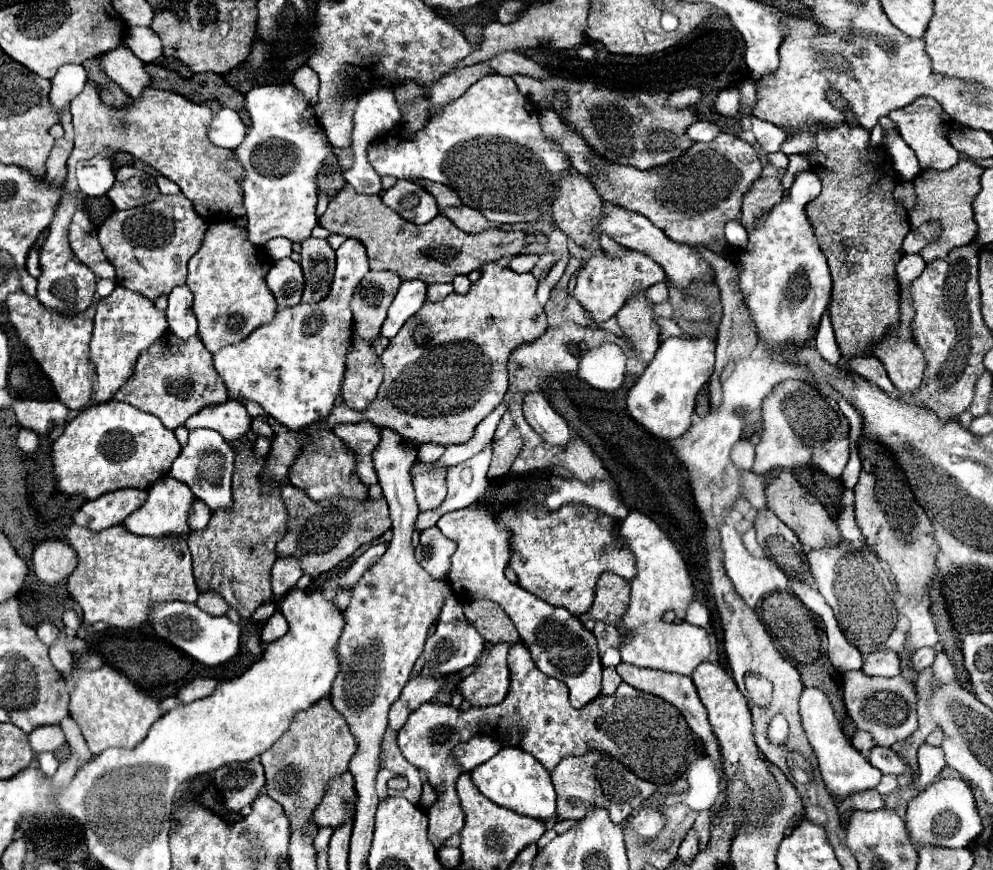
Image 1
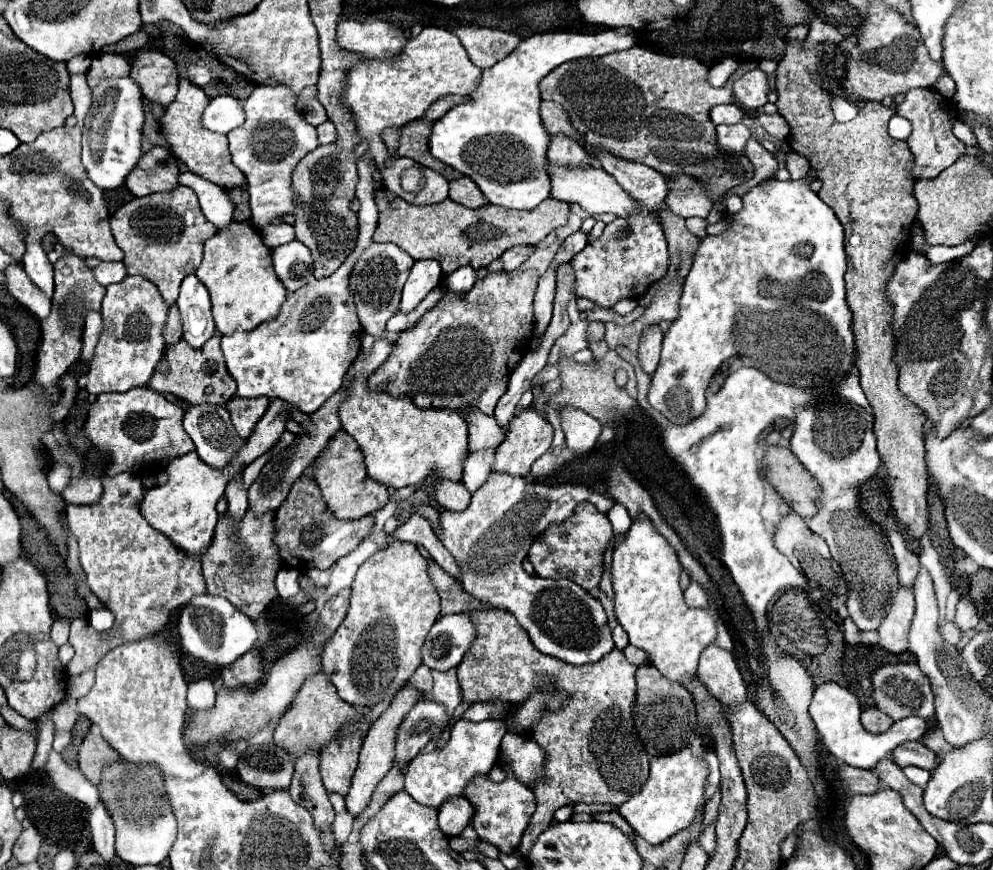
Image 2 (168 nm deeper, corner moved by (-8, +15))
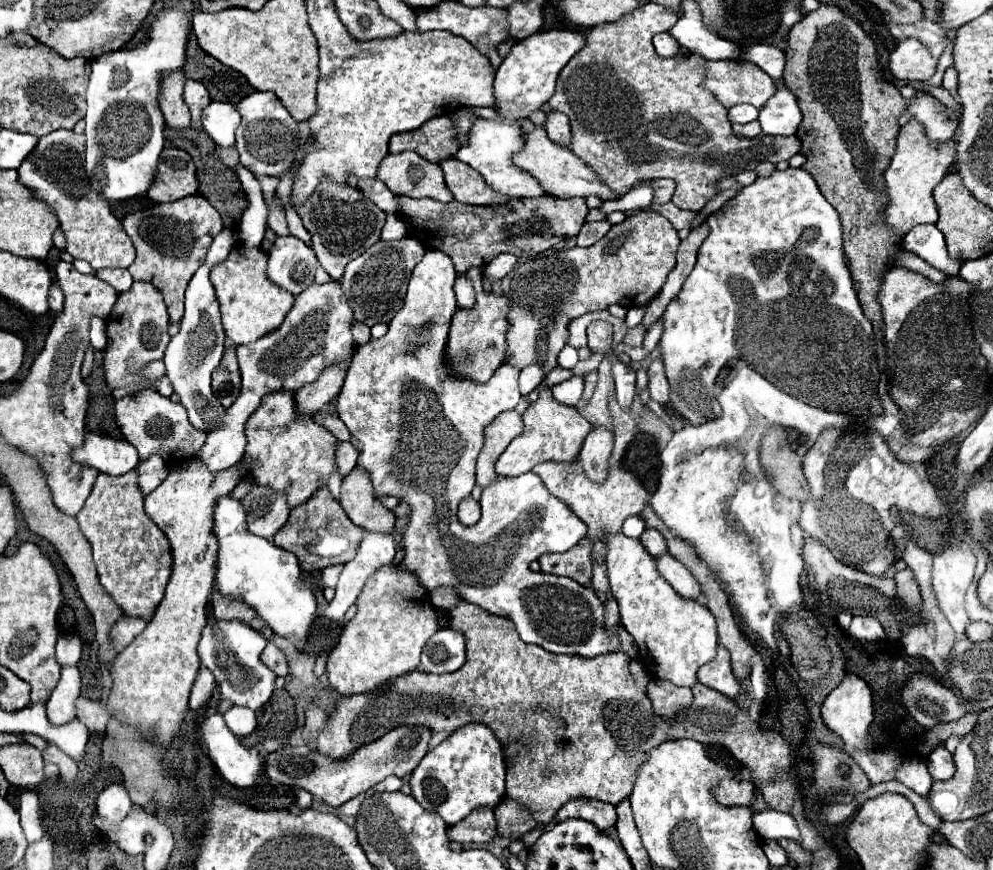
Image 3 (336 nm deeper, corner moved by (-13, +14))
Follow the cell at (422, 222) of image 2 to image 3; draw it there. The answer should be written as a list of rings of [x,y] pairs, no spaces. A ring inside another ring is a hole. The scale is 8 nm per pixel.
[[[549,194],[535,200],[509,200],[497,206],[471,206],[451,200],[441,204],[437,200],[421,198],[413,200],[407,196],[399,196],[397,216],[409,224],[407,236],[417,238],[427,248],[435,248],[445,252],[459,274],[469,268],[483,268],[495,256],[509,252],[517,258],[535,256],[555,246],[557,242],[577,236],[589,208],[585,206],[585,198],[553,198]]]

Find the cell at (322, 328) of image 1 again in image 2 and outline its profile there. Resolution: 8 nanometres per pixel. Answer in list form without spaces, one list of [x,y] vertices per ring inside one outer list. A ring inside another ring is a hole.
[[[364,153],[364,157],[358,161],[360,183],[356,187],[356,197],[360,201],[360,235],[356,249],[342,263],[342,267],[330,277],[314,279],[304,285],[304,289],[288,295],[282,305],[282,323],[268,321],[252,331],[222,337],[222,351],[228,371],[238,383],[236,397],[252,399],[266,395],[270,399],[292,401],[304,413],[314,413],[332,393],[344,385],[344,375],[356,359],[364,335],[358,323],[356,307],[352,303],[348,279],[360,253],[372,243],[378,221],[378,209],[372,197],[370,161],[370,153]]]

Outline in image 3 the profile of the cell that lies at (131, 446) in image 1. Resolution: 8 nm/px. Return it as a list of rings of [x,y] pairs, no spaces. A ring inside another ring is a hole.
[[[139,390],[135,394],[115,400],[115,420],[129,444],[139,452],[139,460],[147,460],[157,454],[165,460],[169,468],[185,464],[195,458],[195,454],[205,444],[205,432],[193,430],[187,420],[187,410],[183,404],[173,404],[169,398],[163,398],[155,390]]]

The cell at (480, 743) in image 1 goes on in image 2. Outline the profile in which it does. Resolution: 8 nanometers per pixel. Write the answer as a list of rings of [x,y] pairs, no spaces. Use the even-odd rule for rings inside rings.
[[[460,719],[454,723],[450,739],[444,747],[434,749],[432,753],[420,753],[410,761],[404,773],[404,789],[414,797],[414,801],[438,809],[450,797],[462,797],[468,783],[478,775],[488,775],[490,769],[498,763],[500,741],[506,735],[504,721],[468,721]]]

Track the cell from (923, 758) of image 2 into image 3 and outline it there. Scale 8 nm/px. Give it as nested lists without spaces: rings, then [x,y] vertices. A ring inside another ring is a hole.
[[[937,746],[927,758],[927,768],[935,780],[947,780],[955,772],[953,756],[943,746]]]

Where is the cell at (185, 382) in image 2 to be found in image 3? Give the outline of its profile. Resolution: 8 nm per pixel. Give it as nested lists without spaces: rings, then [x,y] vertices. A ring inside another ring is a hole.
[[[225,348],[223,358],[217,366],[217,370],[213,372],[213,394],[219,398],[219,402],[229,408],[241,388],[241,376],[239,376],[239,366],[237,366],[237,358],[235,358],[235,348]]]

